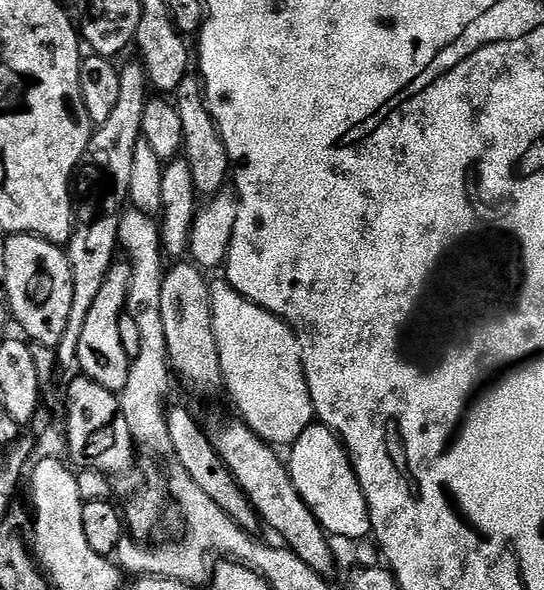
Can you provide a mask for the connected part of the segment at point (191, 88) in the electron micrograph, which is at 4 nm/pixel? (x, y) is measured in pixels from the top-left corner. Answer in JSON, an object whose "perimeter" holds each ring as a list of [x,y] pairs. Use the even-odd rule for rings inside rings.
{"perimeter":[[[188,76],[180,80],[180,88],[172,101],[180,112],[180,125],[184,128],[182,148],[184,157],[188,160],[188,168],[192,168],[192,180],[196,184],[199,195],[213,196],[223,193],[225,184],[232,174],[230,157],[224,148],[224,140],[220,136],[218,126],[214,123],[212,112],[206,106],[206,91],[201,77]]]}

